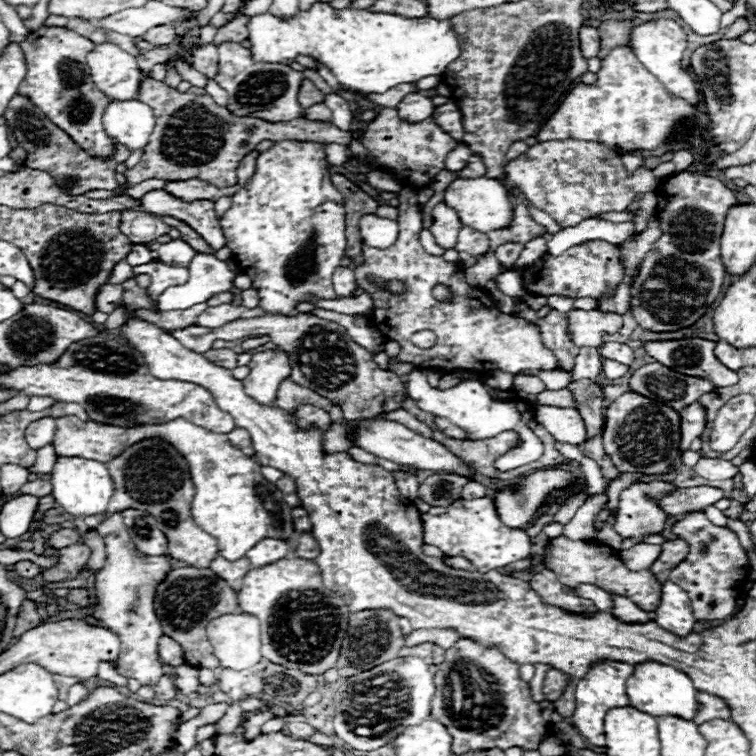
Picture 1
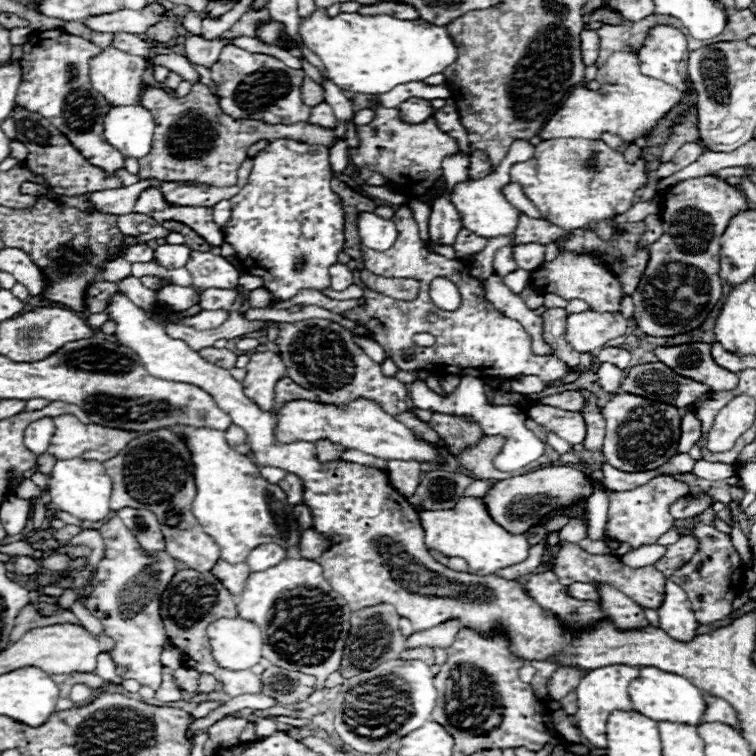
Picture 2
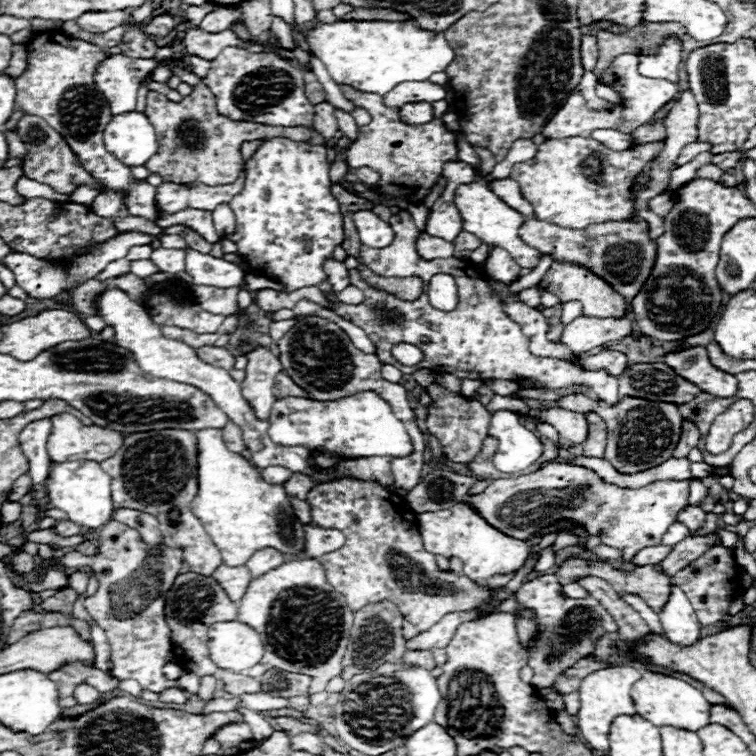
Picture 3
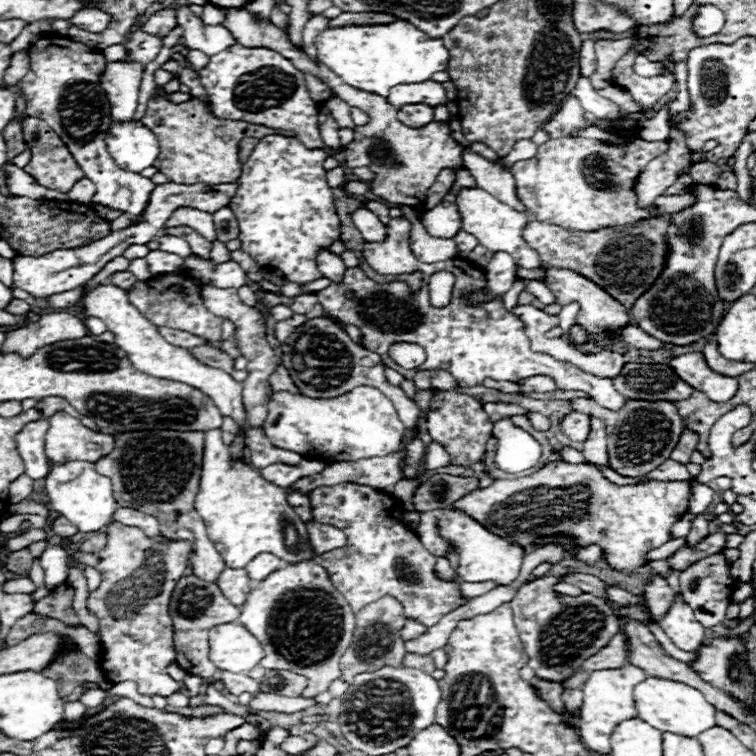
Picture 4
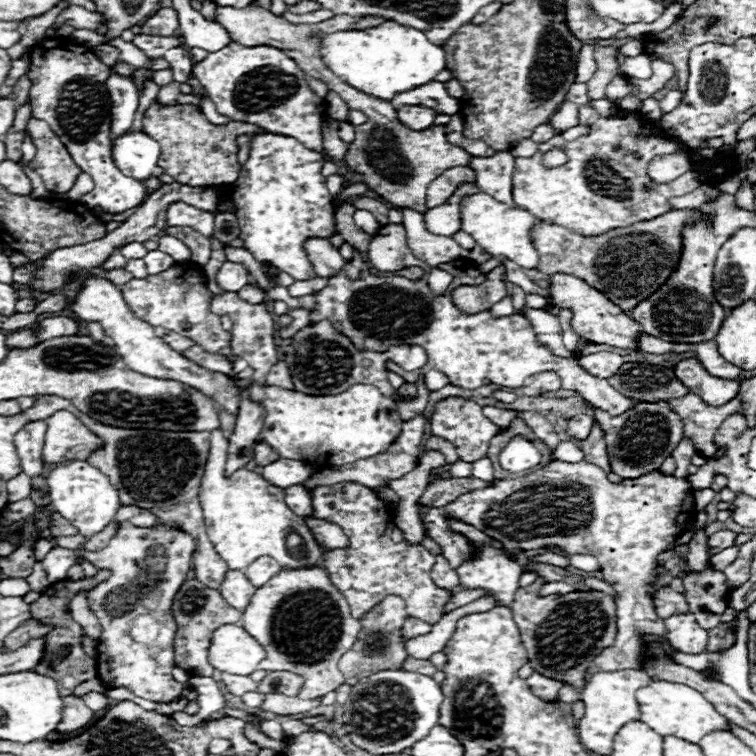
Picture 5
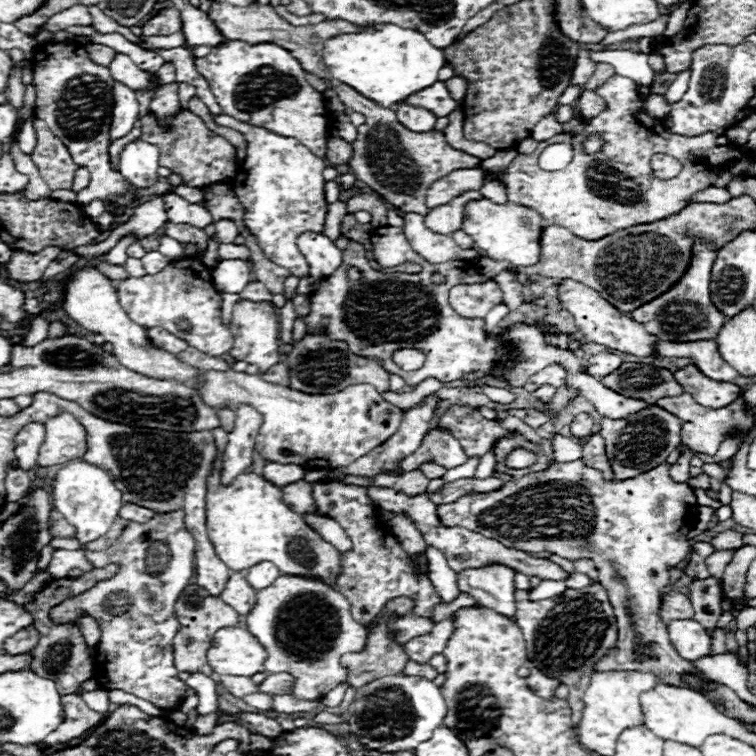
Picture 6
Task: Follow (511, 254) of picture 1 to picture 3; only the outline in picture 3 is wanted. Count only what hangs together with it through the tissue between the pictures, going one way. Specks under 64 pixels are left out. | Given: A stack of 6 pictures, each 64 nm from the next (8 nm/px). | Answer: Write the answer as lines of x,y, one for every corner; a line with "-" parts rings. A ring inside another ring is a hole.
494,248
488,262
486,262
486,276
490,280
500,280
502,284
512,284
518,274
520,274
520,266
512,260
512,256
504,250
504,248

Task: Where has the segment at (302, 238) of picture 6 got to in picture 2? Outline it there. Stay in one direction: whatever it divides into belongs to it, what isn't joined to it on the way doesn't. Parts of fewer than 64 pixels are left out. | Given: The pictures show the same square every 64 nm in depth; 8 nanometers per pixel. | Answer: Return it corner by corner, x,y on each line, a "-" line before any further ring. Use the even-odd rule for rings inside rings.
336,262
330,270
330,286
334,288
334,290
346,290
350,284
354,284
354,280
352,280
352,270
346,266
346,264
340,264
340,262

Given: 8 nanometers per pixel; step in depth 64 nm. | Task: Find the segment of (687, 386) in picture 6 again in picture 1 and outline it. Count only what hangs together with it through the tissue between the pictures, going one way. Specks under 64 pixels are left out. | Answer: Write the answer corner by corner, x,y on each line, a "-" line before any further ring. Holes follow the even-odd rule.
702,338
670,340
670,342
648,342
646,352
660,364
674,368
680,374
706,378
716,384
716,388
732,386
738,382
738,374
724,368
714,356
714,342

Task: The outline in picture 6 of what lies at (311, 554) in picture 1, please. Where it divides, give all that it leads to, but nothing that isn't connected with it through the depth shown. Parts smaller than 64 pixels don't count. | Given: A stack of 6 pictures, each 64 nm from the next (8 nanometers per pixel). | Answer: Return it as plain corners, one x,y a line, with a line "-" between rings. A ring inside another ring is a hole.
304,514
304,520
308,522
308,526
312,530
316,530
326,542
330,542
332,546
336,546
336,550
340,552
348,552
352,548
352,542
348,538
348,534
344,532
344,528
328,518
328,516
320,516
320,514

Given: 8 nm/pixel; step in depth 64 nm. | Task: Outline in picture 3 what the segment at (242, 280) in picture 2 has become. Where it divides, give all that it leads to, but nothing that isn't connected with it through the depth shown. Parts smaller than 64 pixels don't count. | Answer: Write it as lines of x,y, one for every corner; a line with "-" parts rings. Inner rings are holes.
246,275
245,282
246,288
249,291
257,291
266,288
271,288
277,291
281,291
283,289
282,285
278,284
274,280
269,280
265,276
260,275

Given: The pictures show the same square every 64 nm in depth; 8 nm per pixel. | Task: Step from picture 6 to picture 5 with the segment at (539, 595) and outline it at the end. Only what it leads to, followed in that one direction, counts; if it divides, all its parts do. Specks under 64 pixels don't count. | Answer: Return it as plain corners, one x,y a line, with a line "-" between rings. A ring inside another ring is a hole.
546,582
542,588
540,588
540,596
550,596
550,594
568,594
568,592
574,592
576,588
566,584
566,582

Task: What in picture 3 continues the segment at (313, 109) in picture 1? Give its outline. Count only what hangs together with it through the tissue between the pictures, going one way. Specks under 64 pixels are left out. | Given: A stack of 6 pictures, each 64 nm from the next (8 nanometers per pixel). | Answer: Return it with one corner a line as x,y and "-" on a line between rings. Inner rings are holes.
328,102
316,104
314,108
316,108
316,112
314,112
314,128
330,142
334,138
334,134
338,132
338,124
336,124
336,118
334,118
334,108

